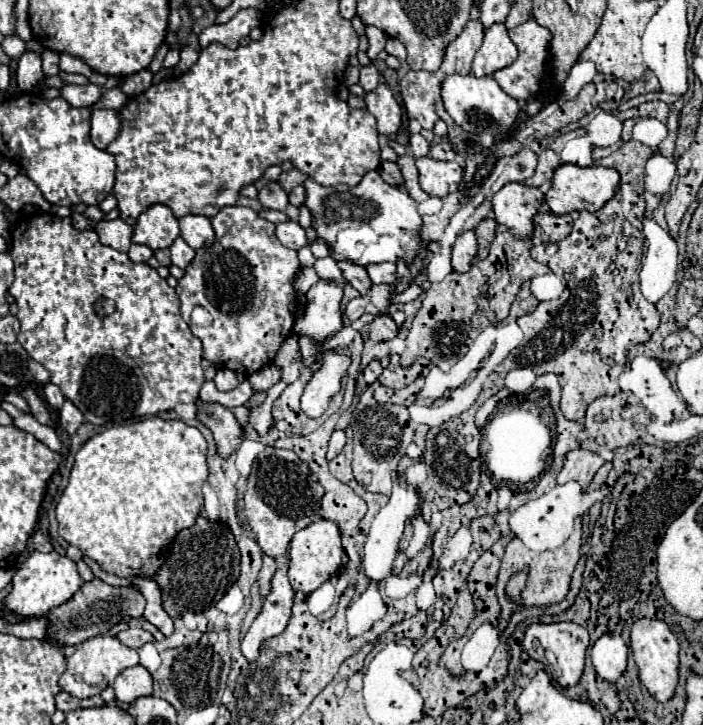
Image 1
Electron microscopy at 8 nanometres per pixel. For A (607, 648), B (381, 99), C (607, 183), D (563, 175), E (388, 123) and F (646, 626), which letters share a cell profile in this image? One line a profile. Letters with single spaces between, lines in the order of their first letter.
A
B E
C D
F

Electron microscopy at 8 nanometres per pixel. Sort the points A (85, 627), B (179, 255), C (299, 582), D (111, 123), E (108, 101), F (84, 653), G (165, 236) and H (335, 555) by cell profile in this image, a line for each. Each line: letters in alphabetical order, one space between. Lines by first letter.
A
B
C H
D
E
F
G

